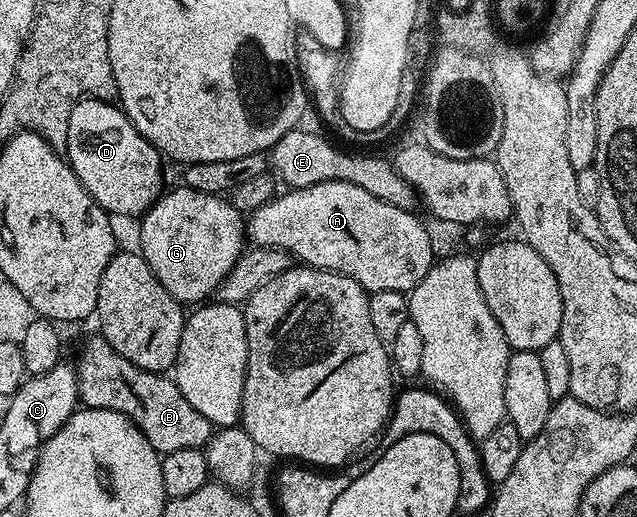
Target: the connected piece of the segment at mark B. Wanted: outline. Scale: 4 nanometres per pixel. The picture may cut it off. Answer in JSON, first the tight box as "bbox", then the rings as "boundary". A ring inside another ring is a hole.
{"bbox":[76,333,215,453],"boundary":[[[99,333],[85,343],[81,360],[76,360],[77,394],[85,407],[107,409],[130,419],[147,437],[147,441],[158,453],[175,449],[204,448],[215,430],[211,421],[203,417],[179,393],[176,382],[160,371],[139,369],[127,357],[123,357]]]}

